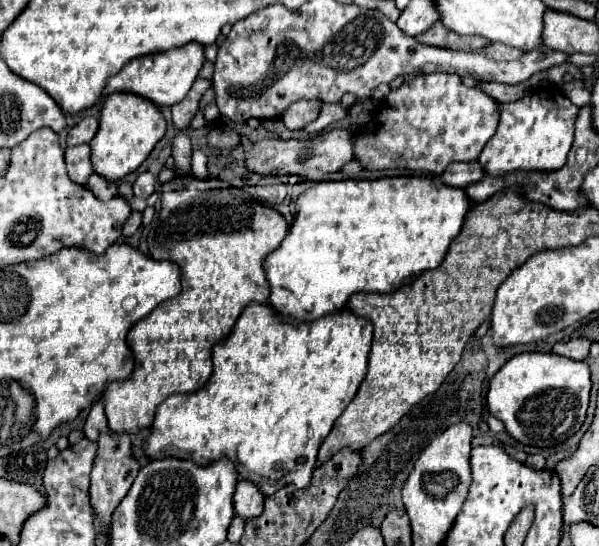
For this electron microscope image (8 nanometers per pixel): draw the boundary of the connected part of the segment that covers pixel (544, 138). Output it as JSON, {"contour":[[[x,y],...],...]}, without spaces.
{"contour":[[[558,86],[532,90],[516,102],[508,102],[500,110],[496,134],[488,140],[478,156],[486,174],[502,176],[512,170],[558,170],[564,166],[572,136],[578,106]]]}

